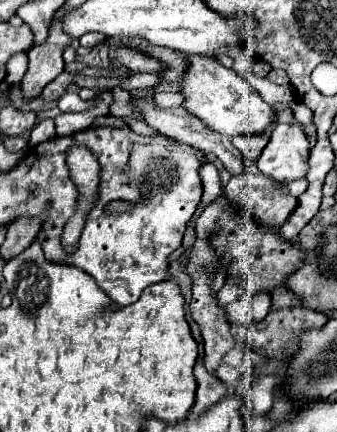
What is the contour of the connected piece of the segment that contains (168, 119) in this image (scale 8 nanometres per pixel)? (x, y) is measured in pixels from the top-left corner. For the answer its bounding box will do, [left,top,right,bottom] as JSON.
[134,98,246,176]

